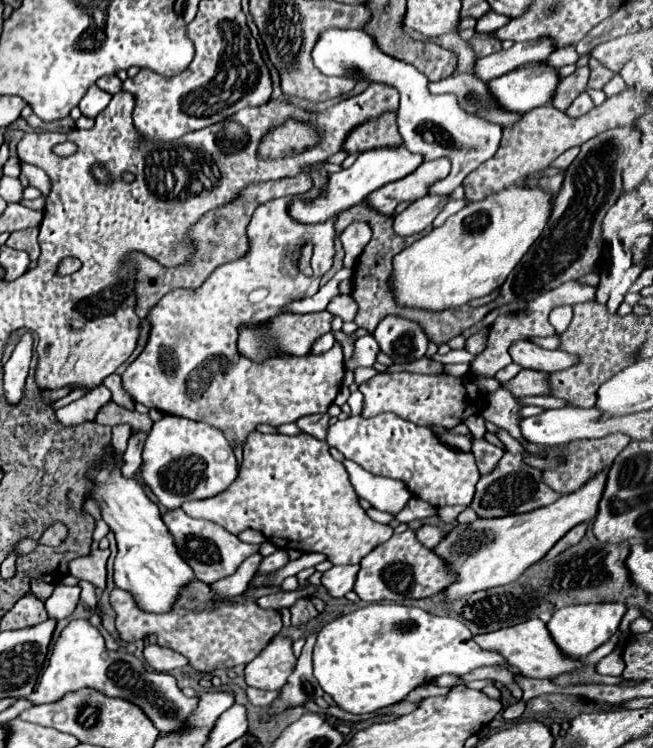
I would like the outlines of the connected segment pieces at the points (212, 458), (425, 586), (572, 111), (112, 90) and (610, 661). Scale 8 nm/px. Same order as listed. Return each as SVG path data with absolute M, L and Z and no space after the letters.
M163 416L153 424L143 448L141 478L167 510L179 508L183 500L209 498L223 492L237 476L237 460L223 430L205 422Z
M413 530L393 534L385 544L373 548L363 560L355 580L355 592L363 602L407 602L409 598L427 598L439 594L453 582L447 564L429 548L425 548Z
M583 92L583 94L579 94L579 96L573 100L573 104L569 106L567 114L569 114L569 116L581 116L581 114L587 114L591 108L593 108L593 100L591 100L591 96L589 96L587 92Z
M103 76L97 80L97 86L109 94L117 94L123 86L123 82L117 78L117 76Z
M621 644L617 646L617 650L609 656L605 656L599 664L597 664L597 672L599 674L609 674L609 676L621 676L625 668L625 662L621 658Z

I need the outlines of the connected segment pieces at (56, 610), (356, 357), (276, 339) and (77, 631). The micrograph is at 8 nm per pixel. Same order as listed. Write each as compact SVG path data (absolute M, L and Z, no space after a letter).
M63 584L55 586L55 592L45 602L45 610L47 610L49 618L51 620L67 618L79 602L79 592L81 592L79 586L63 586Z
M365 334L355 342L355 350L353 350L353 356L347 360L347 368L355 370L357 366L373 366L377 352L379 352L379 346L375 338L371 334Z
M327 310L315 314L279 314L265 324L241 324L239 352L253 362L263 362L273 356L305 356L311 344L325 332L331 332L331 314Z
M77 618L63 628L59 640L53 646L47 668L43 670L35 692L27 700L35 704L45 704L59 700L65 692L85 686L97 688L107 696L121 696L125 700L133 700L133 704L139 704L139 708L153 720L159 732L181 728L189 712L197 706L197 698L183 696L171 674L149 672L141 660L137 660L133 654L127 654L125 650L107 650L103 634L87 618Z

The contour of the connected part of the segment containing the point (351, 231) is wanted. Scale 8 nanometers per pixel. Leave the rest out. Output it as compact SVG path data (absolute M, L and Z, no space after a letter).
M354 222L341 234L340 240L345 251L344 267L353 268L356 259L372 237L372 231L364 222Z

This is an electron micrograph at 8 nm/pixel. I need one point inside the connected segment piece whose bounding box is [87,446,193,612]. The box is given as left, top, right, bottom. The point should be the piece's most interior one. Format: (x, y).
(148, 564)

